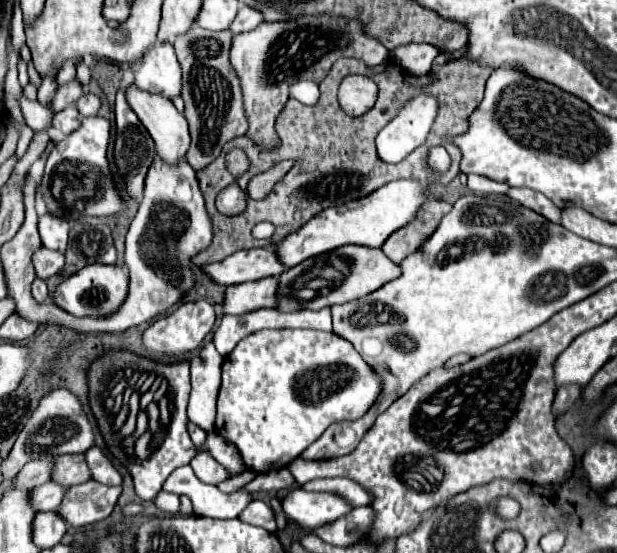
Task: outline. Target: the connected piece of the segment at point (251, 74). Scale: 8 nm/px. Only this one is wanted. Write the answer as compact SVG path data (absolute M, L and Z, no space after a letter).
M303 16L299 20L275 22L275 24L263 22L251 32L233 36L229 60L241 82L243 106L245 106L245 114L249 122L247 136L253 140L253 144L259 146L261 150L275 150L279 146L279 138L275 132L275 118L289 100L291 84L295 84L301 78L313 80L319 84L331 70L333 62L343 56L363 60L367 66L379 66L387 60L389 52L387 48L383 48L383 44L379 44L379 40L367 40L367 36L363 36L363 28L359 28L359 20L331 20L329 16Z

